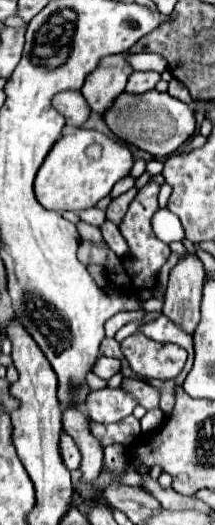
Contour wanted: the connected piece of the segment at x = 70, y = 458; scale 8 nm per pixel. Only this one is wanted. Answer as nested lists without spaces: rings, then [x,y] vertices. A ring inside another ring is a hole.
[[[63,432],[60,436],[60,454],[62,454],[62,462],[66,464],[68,470],[76,470],[80,466],[80,452],[78,446],[74,444],[74,440]],[[66,438],[66,440],[64,440]]]

